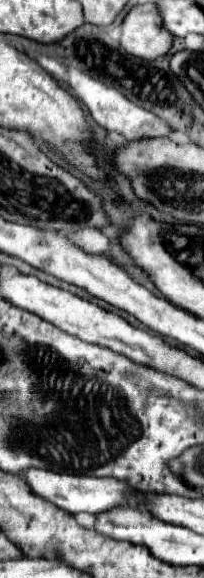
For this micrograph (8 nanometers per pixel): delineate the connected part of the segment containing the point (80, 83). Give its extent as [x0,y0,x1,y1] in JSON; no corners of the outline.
[65,67,171,141]

